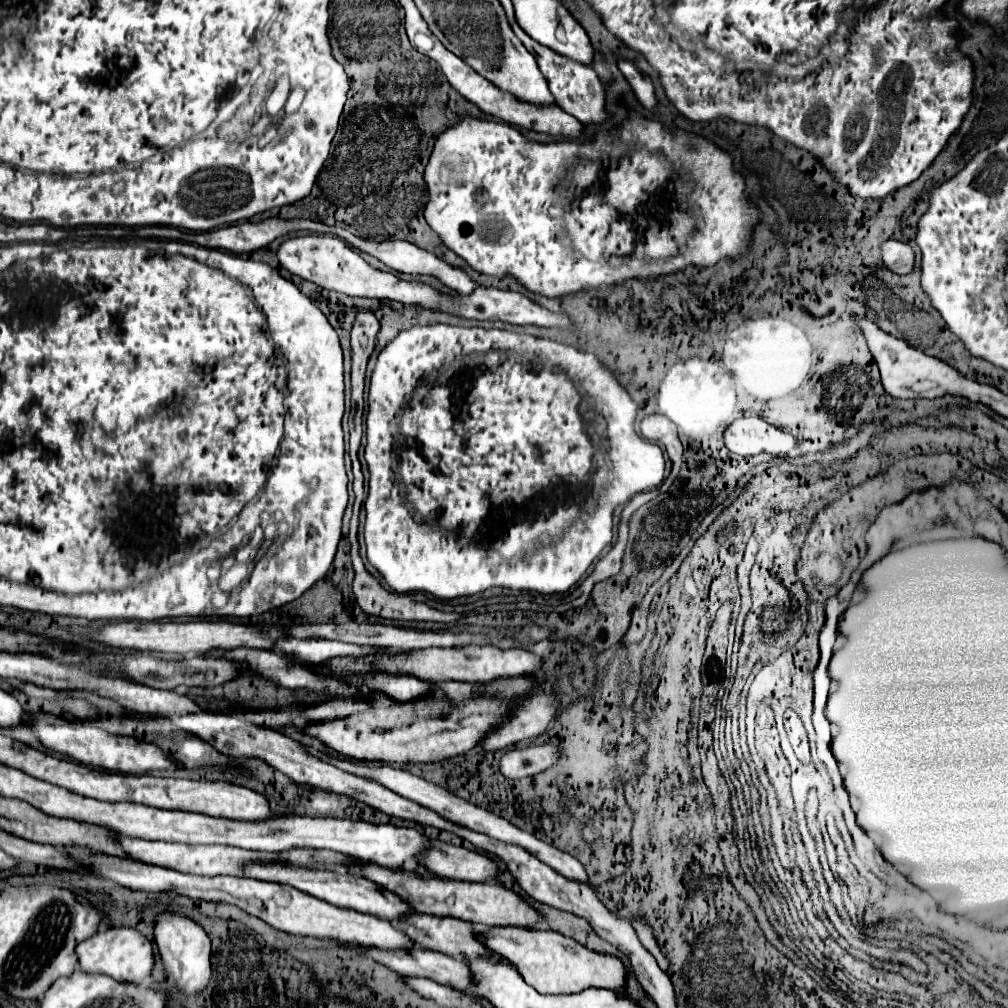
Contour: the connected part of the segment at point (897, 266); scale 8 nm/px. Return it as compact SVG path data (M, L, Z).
M887 240L881 246L883 252L883 262L887 268L895 274L911 274L915 268L915 252L911 246L897 242L897 240Z

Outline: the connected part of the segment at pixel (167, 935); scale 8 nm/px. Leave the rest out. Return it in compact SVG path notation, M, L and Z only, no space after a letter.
M159 914L155 918L155 942L161 954L161 960L169 972L169 978L187 994L195 994L199 990L203 990L209 982L211 976L211 940L207 936L207 932L193 922L191 918L183 916L183 914Z

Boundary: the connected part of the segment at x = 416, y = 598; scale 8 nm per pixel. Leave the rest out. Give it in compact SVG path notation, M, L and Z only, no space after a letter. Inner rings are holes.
M351 432L349 440L349 455L352 462L352 473L353 473L353 491L355 492L355 501L353 505L352 517L349 525L349 533L347 538L350 542L350 558L352 562L353 570L355 570L355 580L353 580L353 594L355 594L355 600L357 604L363 608L363 612L367 614L373 614L373 616L381 616L381 618L391 618L391 620L403 620L403 621L425 621L431 620L431 622L440 622L440 623L453 623L458 621L463 615L455 612L444 612L440 610L432 610L432 607L425 602L425 596L421 592L411 592L411 594L397 594L397 592L389 592L385 590L377 580L375 576L371 576L359 556L359 542L357 538L357 531L359 525L359 516L361 508L364 504L364 501L367 497L364 491L364 476L361 470L361 463L358 458L358 450L351 450ZM381 586L381 588L379 588ZM427 612L428 618L427 619Z

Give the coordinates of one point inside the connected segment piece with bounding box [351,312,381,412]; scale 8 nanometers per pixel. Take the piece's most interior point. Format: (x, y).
(364, 334)

